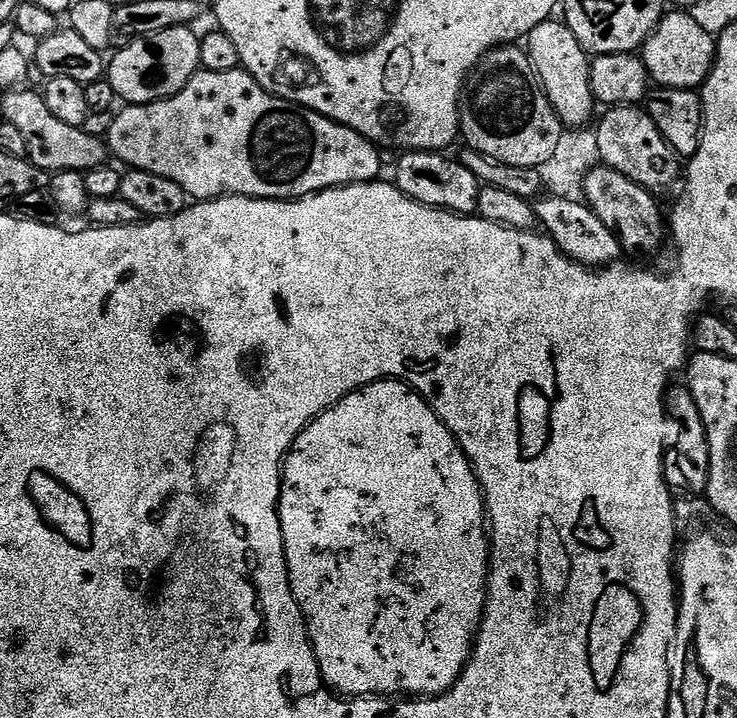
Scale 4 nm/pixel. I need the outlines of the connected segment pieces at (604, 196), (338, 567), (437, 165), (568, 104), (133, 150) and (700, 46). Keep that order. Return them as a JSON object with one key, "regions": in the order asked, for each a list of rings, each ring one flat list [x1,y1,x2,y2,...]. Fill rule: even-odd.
{"regions":[[[597,166,585,174,582,181,584,187,583,203,590,211,602,218,606,230,610,230,618,238,621,249,632,256,652,256,666,240,666,216,660,213,656,200,649,189,638,182,626,178,626,174,618,174,618,170,607,166]],[[385,378,375,380,358,392,351,392,349,396,343,396,334,406,330,406,320,416,315,416,298,434,298,438,292,443,292,449,284,457,284,466,280,477,280,525,282,526,282,538,284,539,284,553,286,554,286,566,288,577,294,598,298,602,300,612,304,615,304,624,308,627,308,641,316,655,316,661,320,667,320,676,325,684,333,692,344,698,427,698,440,696,448,692,456,685,456,680,464,673,464,667,468,664,468,658,472,655,476,643,476,634,480,630,480,623,484,620,484,607,488,597,488,566,490,563,490,529,486,523,486,509,484,506,484,491,480,488,480,479,472,468,472,463,465,456,462,446,457,442,455,434,448,429,438,418,436,411,428,405,420,393,402,380]],[[405,151,401,156,404,157,396,164,394,183,412,200,416,200,419,204,425,204,428,208,442,208,445,212,455,212,458,216,471,216,476,212,478,194,482,185,474,174,470,174,470,170,466,170,466,166,461,164,459,159,452,157,451,160,448,154,439,152]],[[556,18,543,20,538,27,533,30,526,38,526,51,528,59,532,62,532,68,536,71,536,78,540,82,541,88,548,96,550,106,556,112,556,117,565,129,583,129,588,124,587,120,591,118,592,111,598,108,598,102,592,96,592,87,590,86,590,56,584,51,584,48,574,38,574,34,569,30,568,25]],[[243,67,225,72,197,71,178,94,153,104,130,104,121,109,120,113,117,111,111,117,112,125,108,128,108,136,106,135,106,147,109,153,113,157,117,156,121,160,119,161,121,165,128,164,124,166,129,169,162,174,162,178,170,178,170,182,178,182,178,186,182,186,184,193,197,201,214,200,217,196,253,196,259,200,298,200,302,196,324,192,328,188,344,188,347,184,371,184,379,177,376,175,380,172,381,149,371,140,350,130,345,124,339,124,337,120,331,120,314,110,304,108,301,104,291,104,280,96,270,94,249,72,245,72]],[[672,10,661,18,660,25,644,43,642,59,648,67,649,77,659,87,696,90,707,80,716,60,716,41,717,37,711,36,702,30,702,26,698,26,698,22,694,22,691,11]]]}

